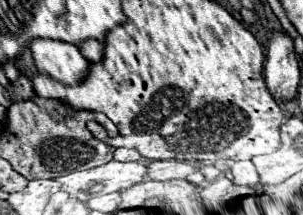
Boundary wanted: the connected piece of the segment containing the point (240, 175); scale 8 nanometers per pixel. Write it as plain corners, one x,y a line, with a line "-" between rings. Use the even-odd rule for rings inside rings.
236,161
230,171
232,171
232,177
234,177
236,185
256,185
258,183
256,167
248,161

